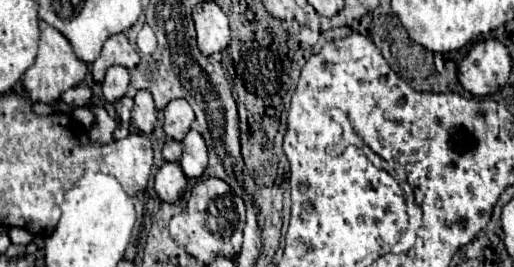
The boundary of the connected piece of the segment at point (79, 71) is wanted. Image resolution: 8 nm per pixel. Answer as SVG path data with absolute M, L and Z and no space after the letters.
M40 20L40 42L38 42L38 54L34 64L26 70L24 74L24 90L28 92L32 102L44 102L44 104L52 104L54 100L58 100L68 88L78 86L84 76L88 72L88 66L78 60L72 52L70 42L50 24L46 24L44 20Z

